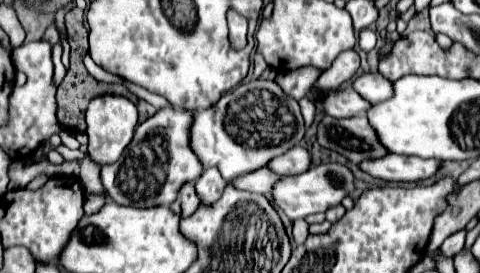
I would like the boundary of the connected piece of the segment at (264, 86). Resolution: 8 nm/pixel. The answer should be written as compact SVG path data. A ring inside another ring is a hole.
M252 79L228 91L216 105L192 115L190 149L204 169L218 167L226 181L266 167L268 161L298 145L304 137L304 121L296 99L282 93L276 81ZM286 117L286 121L284 121ZM226 121L230 121L230 131Z

